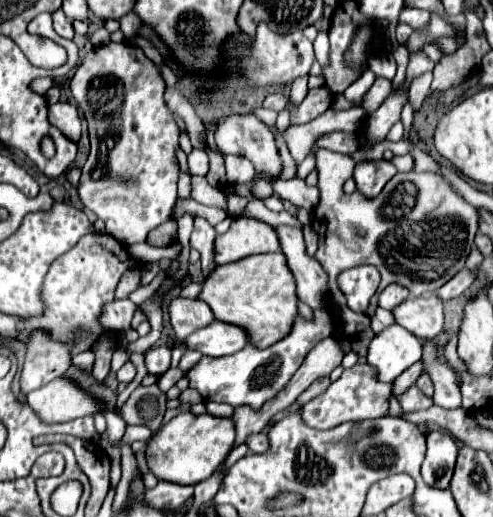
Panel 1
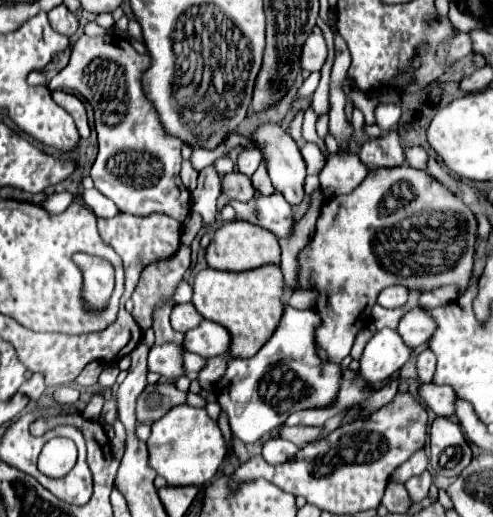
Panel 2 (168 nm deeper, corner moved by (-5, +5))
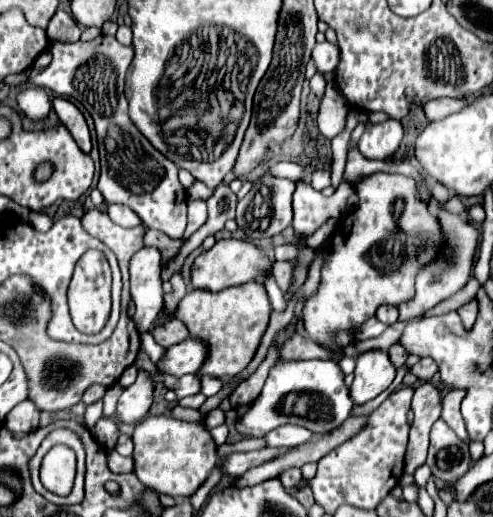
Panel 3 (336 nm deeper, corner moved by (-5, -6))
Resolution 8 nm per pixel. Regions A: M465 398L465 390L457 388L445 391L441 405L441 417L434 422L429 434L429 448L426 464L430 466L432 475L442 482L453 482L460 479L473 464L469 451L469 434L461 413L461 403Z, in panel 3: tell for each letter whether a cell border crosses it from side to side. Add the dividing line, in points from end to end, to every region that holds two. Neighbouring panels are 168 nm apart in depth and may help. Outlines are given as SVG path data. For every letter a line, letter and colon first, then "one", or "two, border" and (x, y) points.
A: two, border (440, 417), (453, 431), (467, 443)

